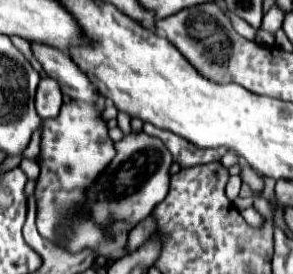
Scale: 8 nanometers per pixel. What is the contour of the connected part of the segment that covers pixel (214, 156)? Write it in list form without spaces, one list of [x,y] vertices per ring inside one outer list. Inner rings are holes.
[[[144,124],[144,132],[164,140],[164,144],[170,148],[174,156],[174,162],[178,162],[182,168],[196,166],[196,164],[208,164],[208,162],[220,162],[220,158],[228,152],[228,148],[196,148],[192,142],[182,140],[174,132],[160,130],[154,124]]]

